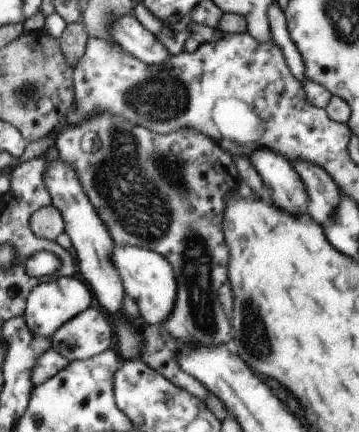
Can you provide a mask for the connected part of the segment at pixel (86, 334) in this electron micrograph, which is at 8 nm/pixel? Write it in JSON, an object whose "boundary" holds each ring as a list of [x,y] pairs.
{"boundary":[[[90,306],[52,334],[50,348],[60,352],[68,362],[76,362],[114,348],[110,338],[112,330],[108,322],[98,310]]]}

